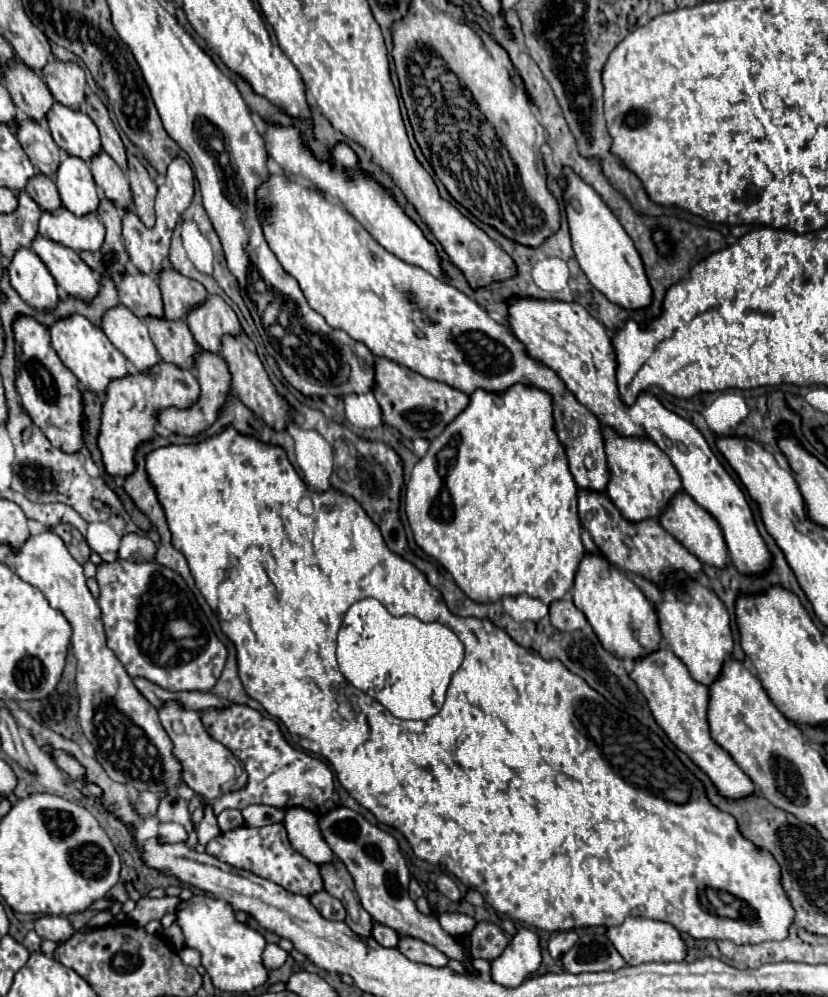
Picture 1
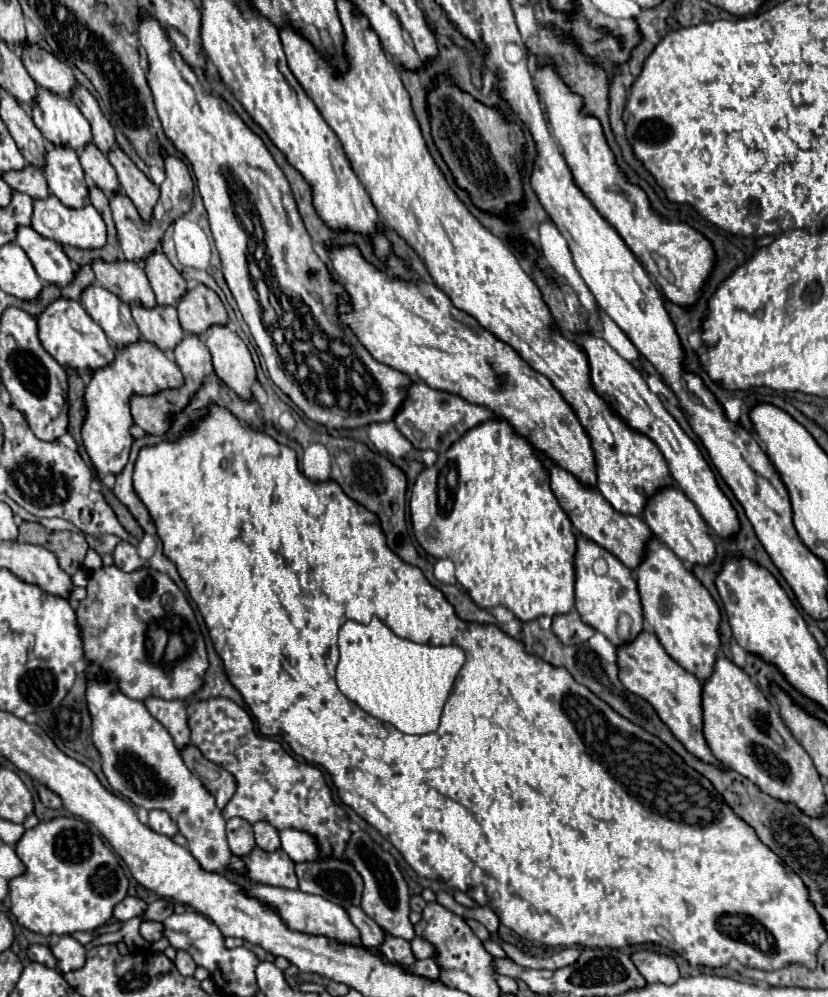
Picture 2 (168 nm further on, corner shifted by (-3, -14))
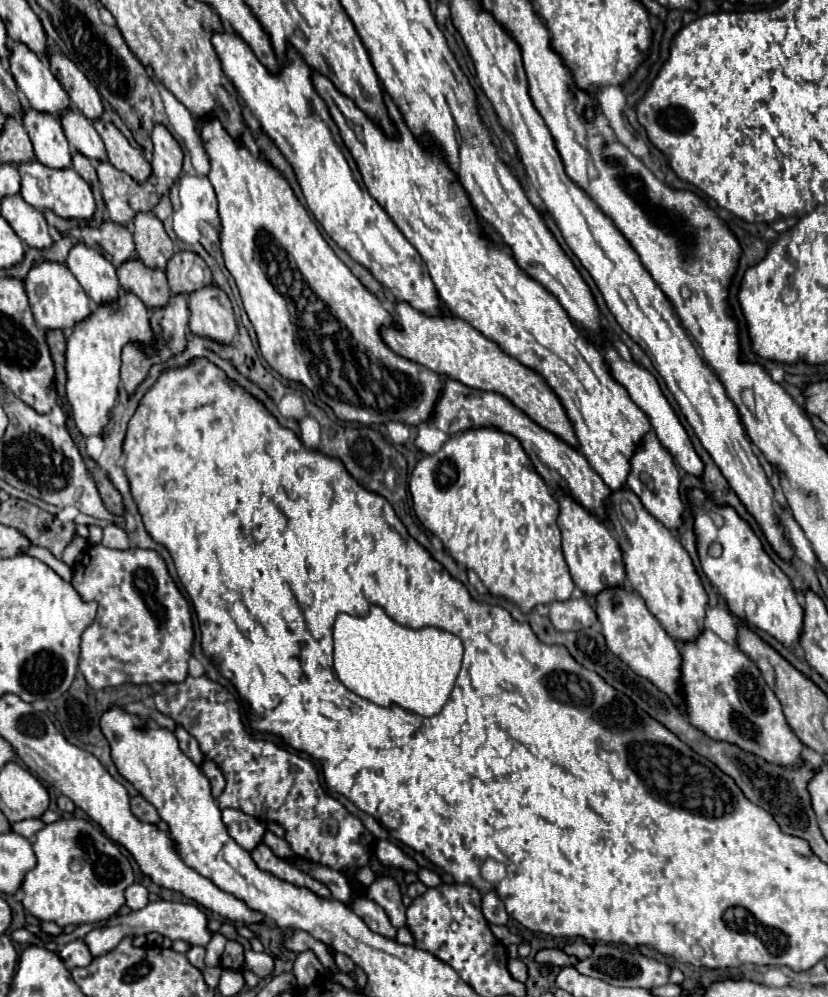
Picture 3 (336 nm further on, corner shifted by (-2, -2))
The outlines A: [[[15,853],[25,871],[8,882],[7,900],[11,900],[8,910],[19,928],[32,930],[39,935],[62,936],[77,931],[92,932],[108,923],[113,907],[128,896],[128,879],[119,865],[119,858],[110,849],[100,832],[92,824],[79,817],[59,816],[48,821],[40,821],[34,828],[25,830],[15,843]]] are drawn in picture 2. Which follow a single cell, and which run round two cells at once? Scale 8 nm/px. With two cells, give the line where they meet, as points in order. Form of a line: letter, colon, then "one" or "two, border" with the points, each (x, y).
A: one

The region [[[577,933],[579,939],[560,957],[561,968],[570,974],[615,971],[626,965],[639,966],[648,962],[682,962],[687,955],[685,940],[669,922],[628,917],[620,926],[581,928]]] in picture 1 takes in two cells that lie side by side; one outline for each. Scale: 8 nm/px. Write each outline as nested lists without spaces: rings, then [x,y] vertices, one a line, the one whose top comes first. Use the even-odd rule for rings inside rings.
[[[628,917],[620,926],[607,928],[606,937],[613,942],[614,947],[629,966],[639,966],[639,964],[648,962],[682,962],[685,961],[687,955],[685,940],[669,922],[642,917]]]
[[[607,928],[577,929],[579,939],[560,957],[560,966],[570,974],[621,970],[627,965],[612,941],[606,937]]]

